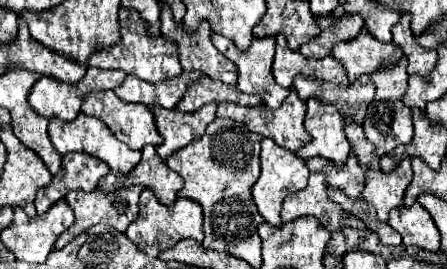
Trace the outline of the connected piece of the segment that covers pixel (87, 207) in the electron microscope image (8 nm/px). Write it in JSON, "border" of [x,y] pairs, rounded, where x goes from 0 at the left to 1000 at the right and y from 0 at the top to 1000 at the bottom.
{"border":[[[295,691],[295,699],[286,699],[286,706],[255,714],[255,721],[233,721],[233,714],[219,706],[219,699],[206,706],[206,714],[152,714],[143,743],[148,743],[152,766],[166,781],[170,818],[166,818],[166,833],[161,833],[143,870],[134,870],[134,885],[125,892],[121,922],[125,922],[125,929],[143,922],[157,892],[166,892],[174,870],[183,870],[188,855],[197,855],[197,848],[206,848],[206,840],[215,840],[215,833],[246,833],[246,840],[255,840],[260,855],[282,862],[286,833],[304,818],[304,796],[309,796],[309,736],[313,736],[313,714],[318,714],[318,706],[322,706],[318,691]]]}

